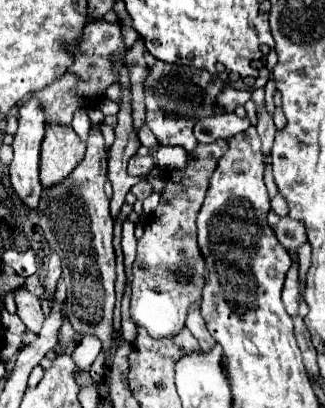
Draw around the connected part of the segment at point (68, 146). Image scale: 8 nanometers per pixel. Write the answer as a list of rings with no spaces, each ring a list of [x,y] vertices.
[[[46,124],[46,134],[40,150],[40,182],[54,186],[68,178],[68,174],[84,158],[86,144],[76,136],[72,126]]]

